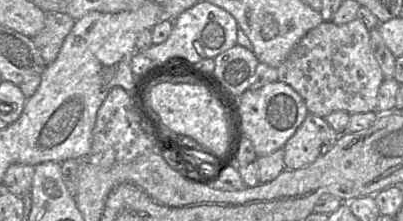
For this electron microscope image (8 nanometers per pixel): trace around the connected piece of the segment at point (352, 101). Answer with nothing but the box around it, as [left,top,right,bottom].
[277,18,385,118]

